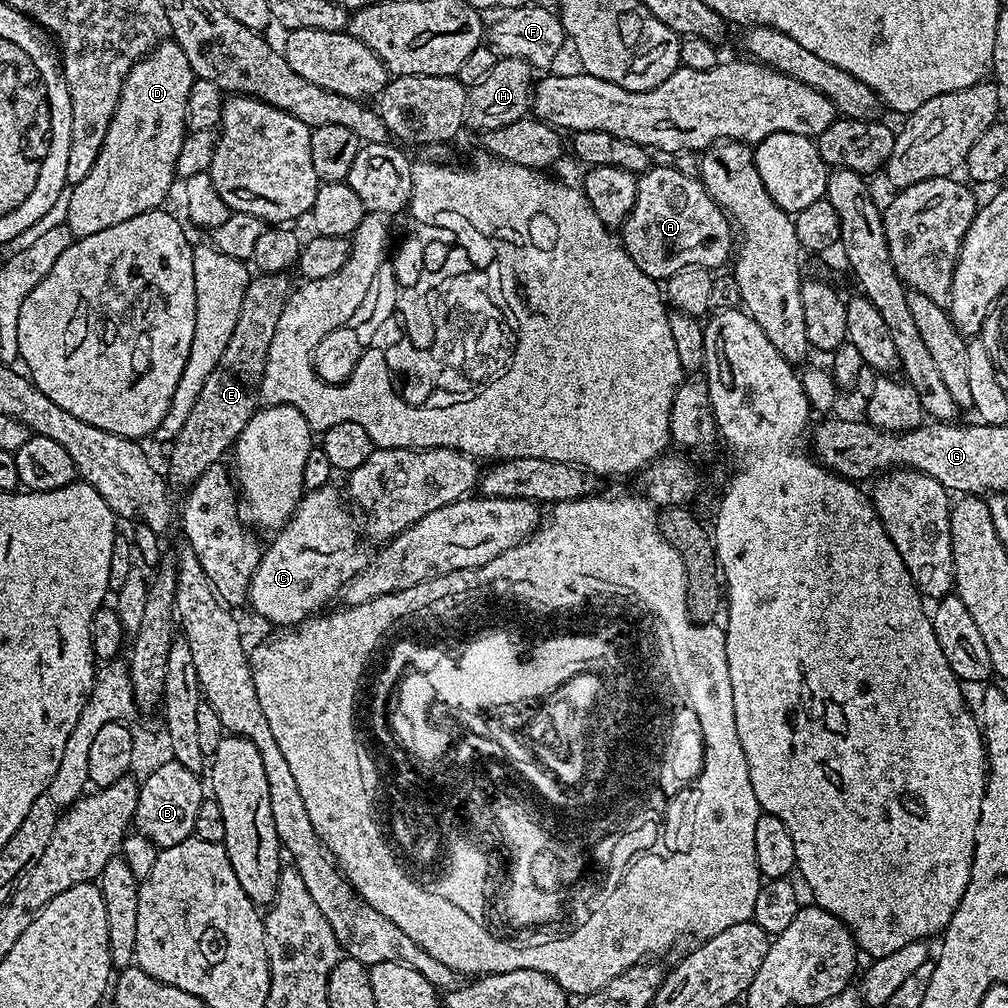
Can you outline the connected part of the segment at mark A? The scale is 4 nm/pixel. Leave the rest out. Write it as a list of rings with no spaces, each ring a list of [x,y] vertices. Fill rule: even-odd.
[[[649,167],[636,182],[636,197],[630,214],[622,225],[622,243],[628,256],[650,279],[667,281],[669,276],[678,274],[683,268],[723,269],[734,252],[734,225],[728,215],[710,198],[703,184],[695,175],[687,176],[676,168]]]

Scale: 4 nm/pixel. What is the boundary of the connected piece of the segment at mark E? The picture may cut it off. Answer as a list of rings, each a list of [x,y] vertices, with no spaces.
[[[267,272],[249,279],[230,342],[226,342],[222,358],[214,370],[210,370],[185,425],[171,441],[166,480],[173,489],[191,488],[210,466],[221,463],[225,459],[224,451],[235,445],[242,430],[257,412],[258,389],[260,379],[264,377],[266,358],[270,354],[270,342],[274,342],[278,318],[282,318],[282,310],[292,293],[289,278],[287,273]]]

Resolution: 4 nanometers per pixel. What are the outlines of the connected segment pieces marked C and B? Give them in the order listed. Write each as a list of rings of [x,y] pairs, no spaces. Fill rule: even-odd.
[[[335,486],[319,488],[313,492],[305,491],[292,519],[287,520],[284,527],[273,535],[276,537],[273,538],[272,545],[263,549],[247,598],[247,603],[252,604],[253,610],[262,619],[269,620],[272,624],[284,624],[280,626],[299,626],[313,614],[319,613],[323,604],[330,603],[335,596],[337,599],[338,593],[350,582],[350,578],[354,578],[354,574],[364,568],[366,556],[360,553],[360,548],[356,545],[356,528],[343,503],[345,501],[342,499],[341,489],[339,492]]]
[[[172,760],[166,762],[164,766],[159,766],[148,777],[139,781],[139,792],[136,815],[134,817],[135,831],[141,832],[150,842],[154,842],[157,849],[178,846],[178,842],[189,839],[195,830],[195,818],[198,814],[199,807],[206,798],[206,788],[200,785],[201,777],[192,773],[190,770],[179,764],[178,761]]]

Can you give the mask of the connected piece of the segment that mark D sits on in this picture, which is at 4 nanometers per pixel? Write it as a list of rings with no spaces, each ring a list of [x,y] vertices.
[[[171,38],[160,41],[152,51],[146,53],[132,67],[130,74],[124,80],[122,94],[118,98],[118,106],[114,110],[114,118],[110,118],[110,130],[106,130],[106,138],[102,142],[102,150],[98,150],[98,158],[94,158],[94,166],[90,166],[90,174],[86,174],[86,178],[82,178],[82,182],[71,185],[70,188],[70,200],[66,205],[66,211],[68,211],[66,223],[76,238],[89,236],[90,234],[98,234],[102,230],[106,230],[110,226],[118,226],[118,222],[126,222],[138,214],[155,212],[163,205],[160,203],[167,198],[168,191],[172,188],[172,183],[178,180],[176,163],[178,162],[178,154],[181,153],[186,129],[188,128],[188,99],[190,98],[193,79],[190,62],[186,59],[186,54],[182,54],[182,46],[178,46],[175,40]]]

